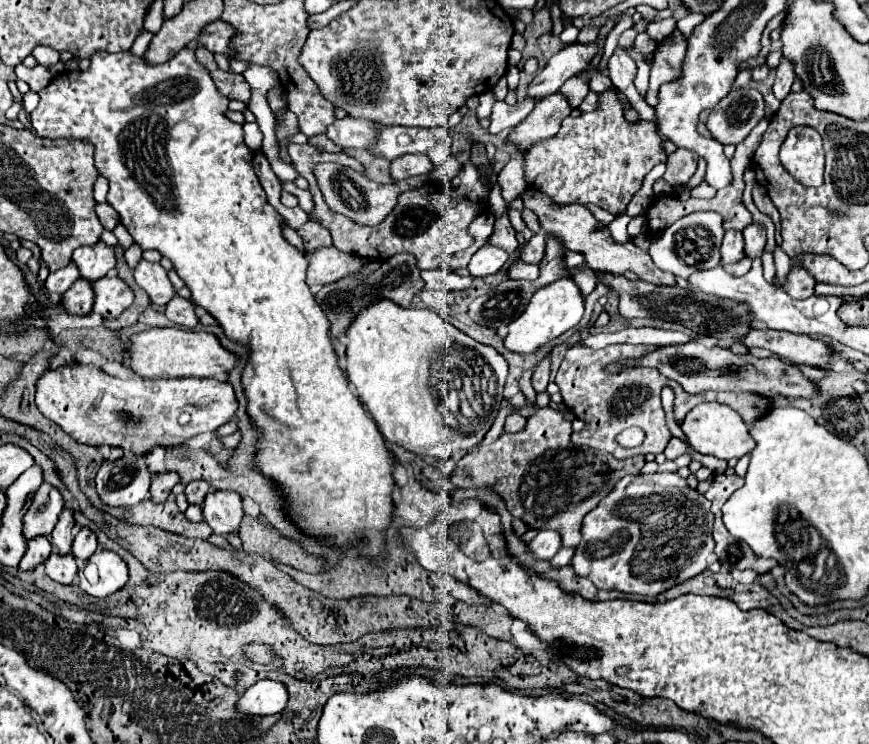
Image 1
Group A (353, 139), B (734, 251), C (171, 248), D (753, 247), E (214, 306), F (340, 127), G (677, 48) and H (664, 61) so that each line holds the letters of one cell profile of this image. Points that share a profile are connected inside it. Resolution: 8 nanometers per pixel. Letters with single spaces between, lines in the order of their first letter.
A F
B
C E
D
G H

